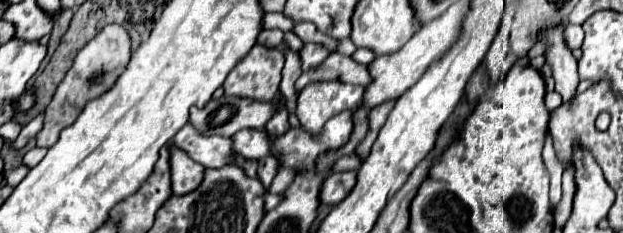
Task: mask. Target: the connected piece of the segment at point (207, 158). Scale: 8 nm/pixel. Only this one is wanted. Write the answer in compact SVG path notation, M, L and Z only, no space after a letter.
M189 123L185 125L185 129L181 129L175 137L173 143L181 149L185 149L197 163L205 165L205 167L223 167L229 153L233 151L231 147L231 139L227 137L205 137L201 133L197 133Z

